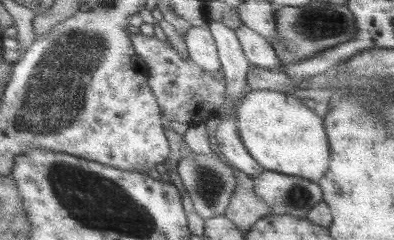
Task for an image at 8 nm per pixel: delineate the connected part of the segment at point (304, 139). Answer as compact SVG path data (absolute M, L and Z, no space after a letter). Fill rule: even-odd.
M267 89L249 90L238 105L240 136L252 156L269 171L321 183L329 173L331 145L325 121L295 95Z

